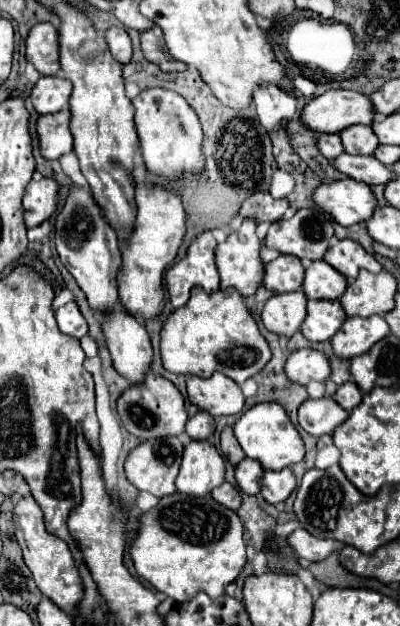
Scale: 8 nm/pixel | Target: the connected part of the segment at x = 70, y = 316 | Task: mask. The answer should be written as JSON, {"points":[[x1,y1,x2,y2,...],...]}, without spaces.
{"points":[[75,301,57,309,55,319,57,319,57,325,59,325,61,333,71,335,75,339,81,339,83,335,87,335,87,323,85,323,83,315,79,313,79,307,77,307]]}

